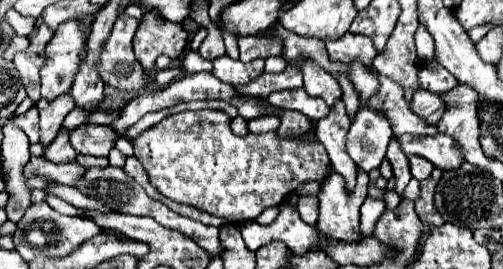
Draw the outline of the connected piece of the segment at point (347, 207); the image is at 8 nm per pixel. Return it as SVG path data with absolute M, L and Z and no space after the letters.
M332 173L326 185L320 189L320 217L316 229L332 239L358 243L360 233L360 205L368 195L368 175L358 173L358 185L354 193L348 193L344 179Z

